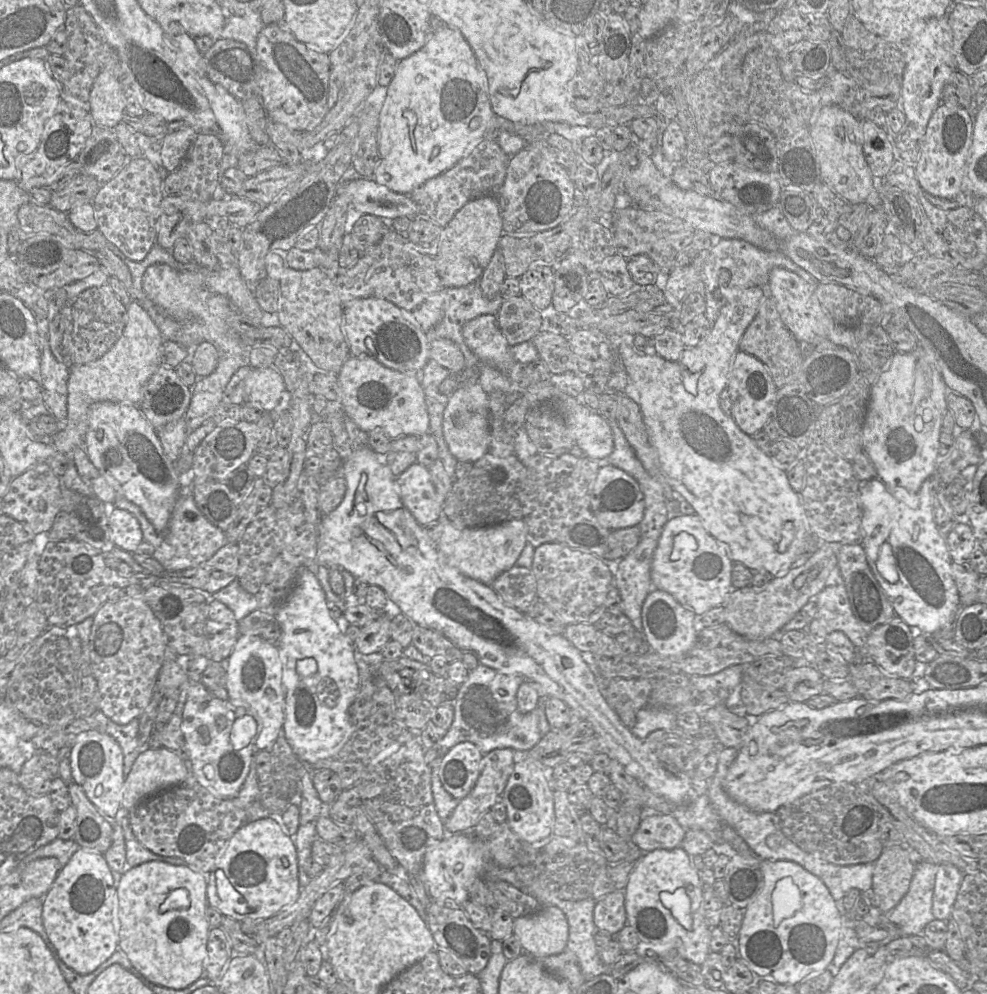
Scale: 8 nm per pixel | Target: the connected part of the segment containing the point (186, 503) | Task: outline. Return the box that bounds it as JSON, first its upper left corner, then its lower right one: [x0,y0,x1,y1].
[113,473,225,571]

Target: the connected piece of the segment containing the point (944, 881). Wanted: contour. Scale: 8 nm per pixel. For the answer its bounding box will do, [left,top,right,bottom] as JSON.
[932,865,964,921]

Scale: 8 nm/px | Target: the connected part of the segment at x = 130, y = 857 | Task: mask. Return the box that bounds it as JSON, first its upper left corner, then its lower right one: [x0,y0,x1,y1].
[116,806,185,868]

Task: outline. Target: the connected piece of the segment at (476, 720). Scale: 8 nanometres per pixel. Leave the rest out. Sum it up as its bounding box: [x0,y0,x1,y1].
[438,664,552,754]

